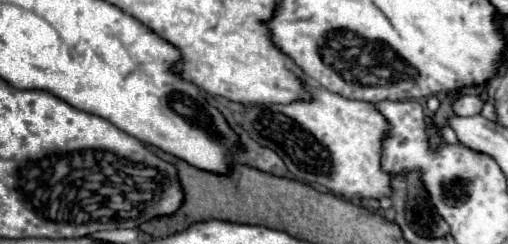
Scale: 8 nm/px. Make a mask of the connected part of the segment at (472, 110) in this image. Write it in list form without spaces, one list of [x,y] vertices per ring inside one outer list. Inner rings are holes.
[[[460,95],[452,103],[452,111],[456,115],[478,115],[482,109],[482,101],[476,95]]]

